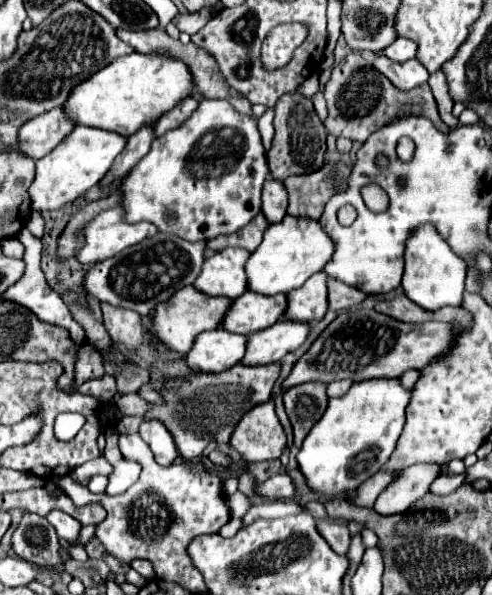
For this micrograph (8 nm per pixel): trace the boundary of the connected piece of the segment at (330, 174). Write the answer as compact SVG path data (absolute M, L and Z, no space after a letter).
M324 163L312 173L288 177L284 181L290 193L288 213L320 219L330 197L348 189L350 173L352 167L346 163Z

